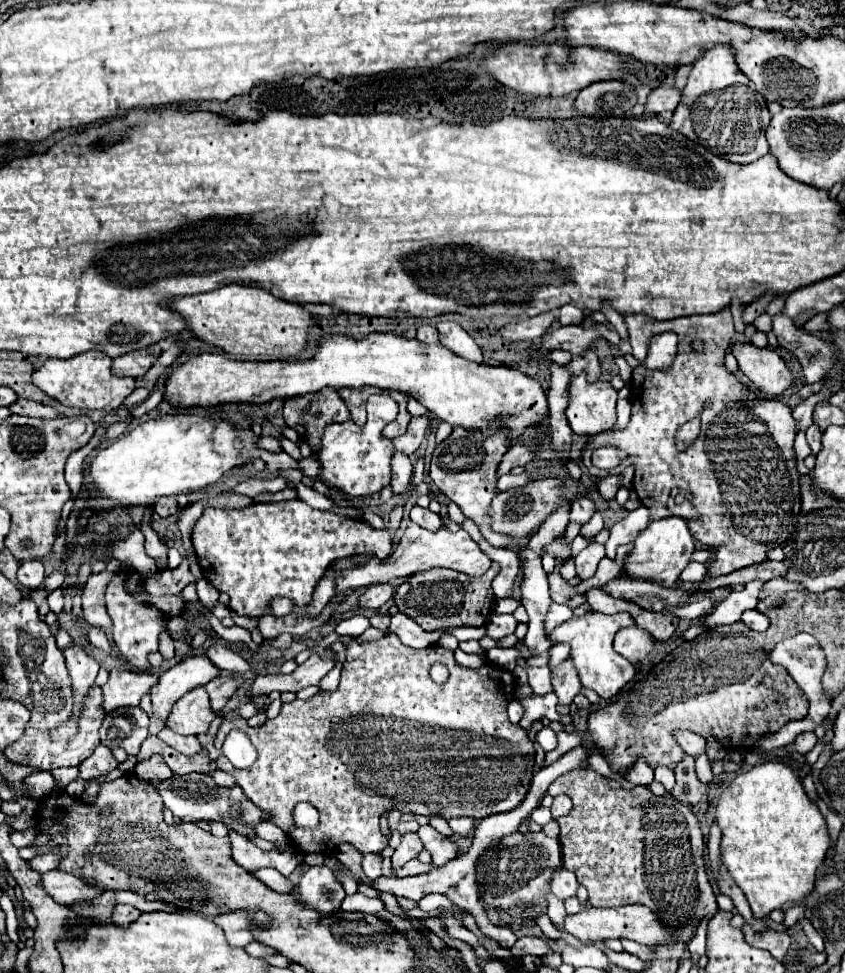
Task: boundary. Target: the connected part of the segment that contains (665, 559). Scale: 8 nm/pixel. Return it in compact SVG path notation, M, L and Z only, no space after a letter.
M667 517L661 521L649 523L649 527L639 533L639 537L633 543L631 553L625 557L623 573L629 579L643 579L643 581L655 581L663 587L675 587L681 571L691 561L695 549L695 539L691 537L685 519L681 517Z

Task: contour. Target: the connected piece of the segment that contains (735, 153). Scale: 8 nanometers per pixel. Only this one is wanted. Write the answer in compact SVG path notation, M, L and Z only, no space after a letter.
M715 45L693 63L683 89L683 101L679 103L679 109L673 111L669 127L727 161L753 163L755 159L767 155L767 141L763 133L769 119L771 113L763 95L757 95L755 85L735 65L733 49L729 45Z

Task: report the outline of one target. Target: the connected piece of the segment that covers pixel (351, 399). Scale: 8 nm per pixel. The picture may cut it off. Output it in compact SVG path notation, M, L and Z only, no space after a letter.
M343 387L339 389L339 395L341 399L347 403L349 411L351 411L351 419L357 423L357 425L365 425L367 417L365 417L365 401L371 393L385 393L377 387L359 387L359 389L351 389L351 387Z

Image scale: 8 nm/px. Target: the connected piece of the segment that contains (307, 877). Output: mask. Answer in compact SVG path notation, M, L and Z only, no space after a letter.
M325 865L311 867L297 885L297 899L323 915L335 913L345 899L343 885L335 879L333 871Z

